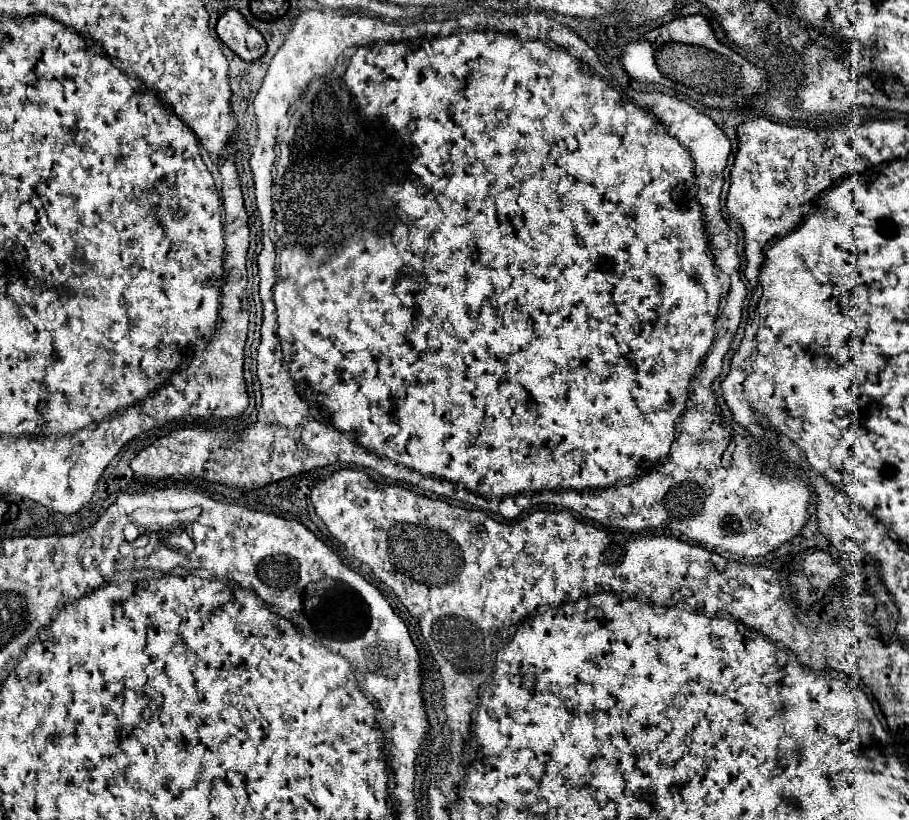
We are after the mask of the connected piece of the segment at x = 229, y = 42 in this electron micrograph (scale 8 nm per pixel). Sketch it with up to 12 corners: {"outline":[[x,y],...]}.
{"outline":[[226,9],[216,33],[244,61],[260,59],[264,37],[236,9]]}

